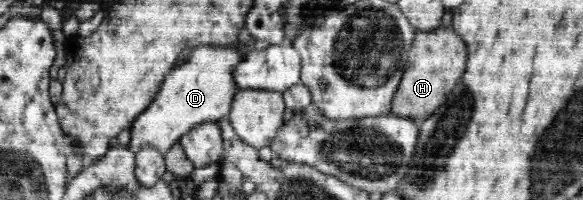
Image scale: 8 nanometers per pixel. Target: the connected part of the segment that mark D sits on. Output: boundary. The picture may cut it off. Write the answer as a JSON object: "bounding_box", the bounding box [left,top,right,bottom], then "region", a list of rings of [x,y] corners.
{"bounding_box":[126,44,245,155],"region":[[[205,44],[187,52],[186,61],[166,73],[151,106],[136,119],[126,149],[136,155],[145,146],[154,146],[158,152],[166,154],[196,126],[228,117],[232,100],[240,90],[235,83],[234,69],[245,59],[232,46]]]}

